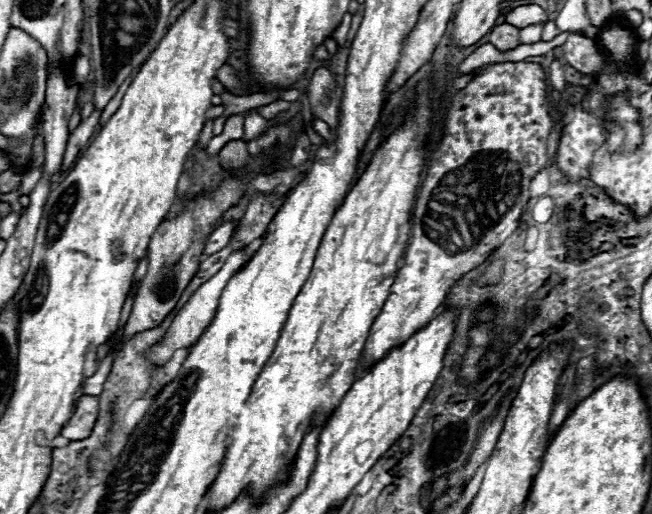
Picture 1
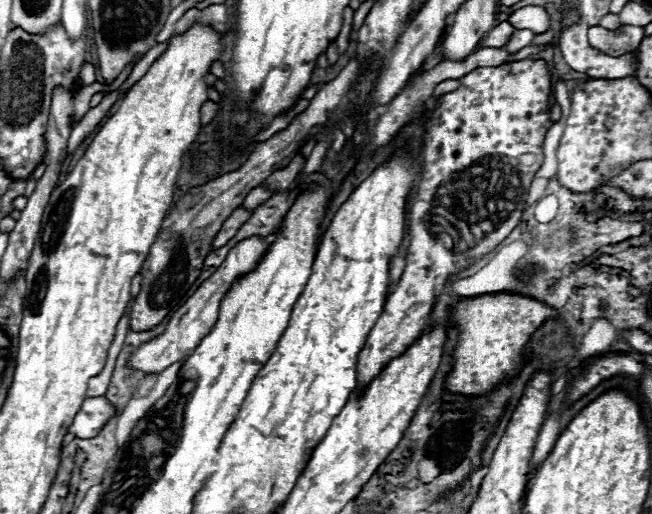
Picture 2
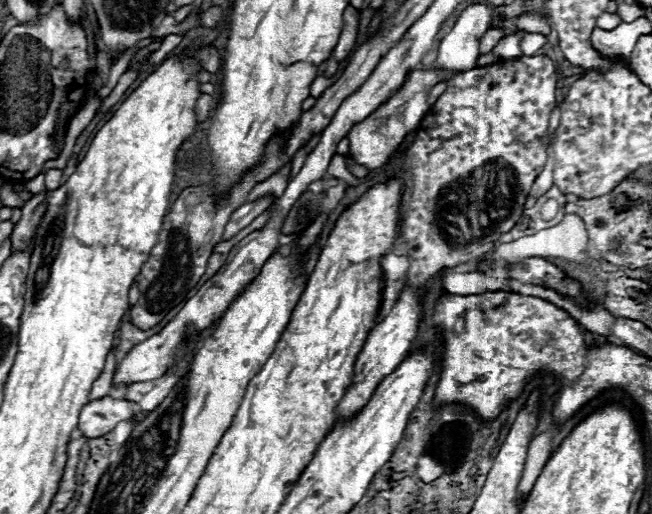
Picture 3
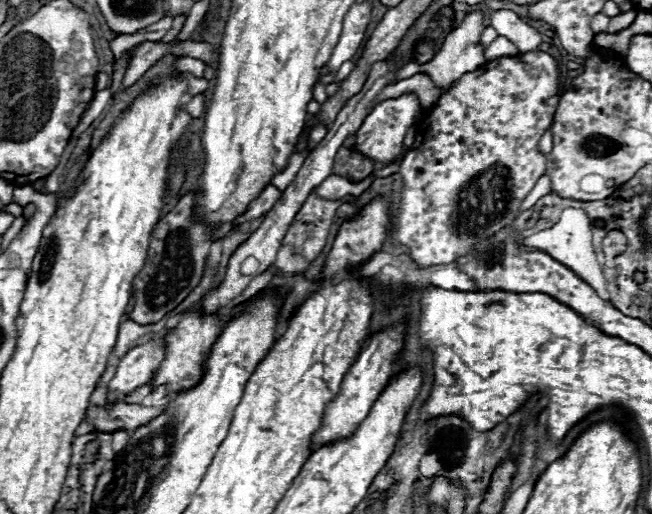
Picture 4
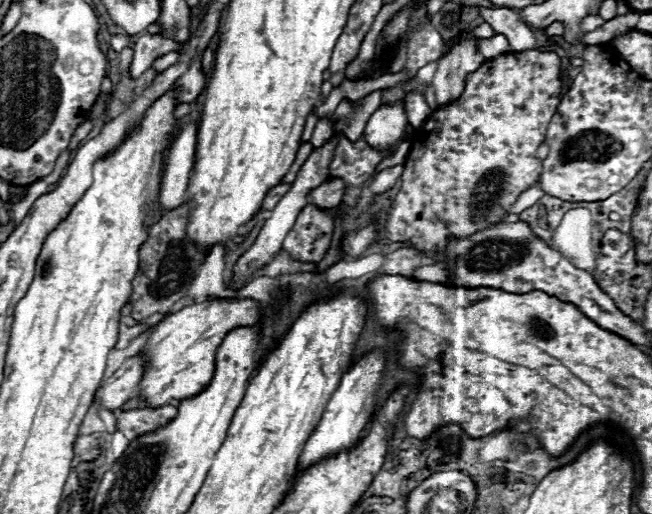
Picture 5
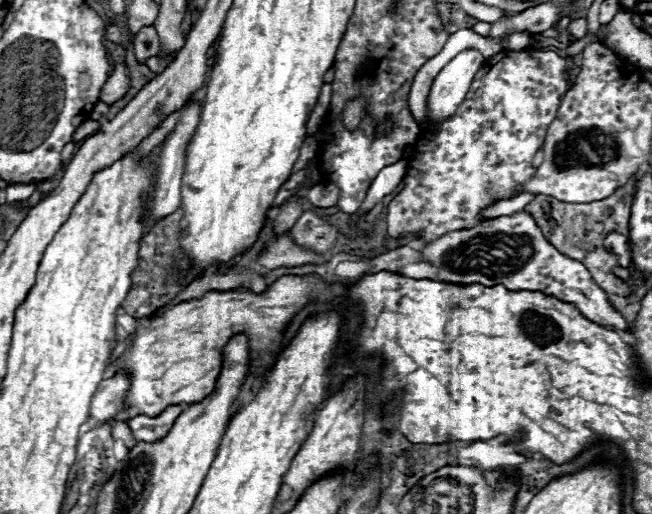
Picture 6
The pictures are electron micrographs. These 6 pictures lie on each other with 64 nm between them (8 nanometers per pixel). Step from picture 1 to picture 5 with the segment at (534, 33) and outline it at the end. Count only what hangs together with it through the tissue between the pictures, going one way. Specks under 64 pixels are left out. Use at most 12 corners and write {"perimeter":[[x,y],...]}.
{"perimeter":[[502,34],[480,40],[478,46],[486,58],[512,50]]}

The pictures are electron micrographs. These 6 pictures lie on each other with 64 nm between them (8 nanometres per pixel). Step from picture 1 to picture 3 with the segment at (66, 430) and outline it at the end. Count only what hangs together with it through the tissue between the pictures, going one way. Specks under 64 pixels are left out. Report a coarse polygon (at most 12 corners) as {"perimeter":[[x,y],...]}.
{"perimeter":[[104,396],[82,408],[78,428],[86,438],[104,436],[142,410]]}

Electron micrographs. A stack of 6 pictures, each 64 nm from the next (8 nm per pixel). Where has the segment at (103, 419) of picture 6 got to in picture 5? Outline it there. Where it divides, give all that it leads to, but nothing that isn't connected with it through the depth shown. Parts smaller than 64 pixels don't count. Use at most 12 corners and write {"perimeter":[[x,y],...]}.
{"perimeter":[[140,354],[102,380],[98,402],[112,412],[132,396],[144,372]]}

